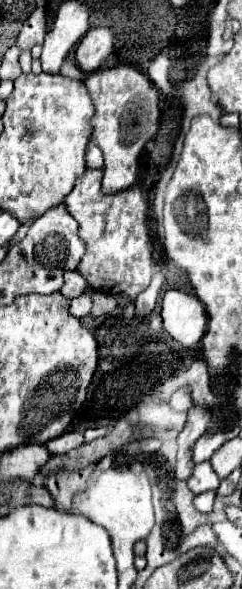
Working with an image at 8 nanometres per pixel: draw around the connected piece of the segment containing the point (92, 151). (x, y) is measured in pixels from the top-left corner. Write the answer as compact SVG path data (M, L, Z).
M95 144L87 146L87 168L91 168L91 170L103 168L103 156L101 156L101 150Z

